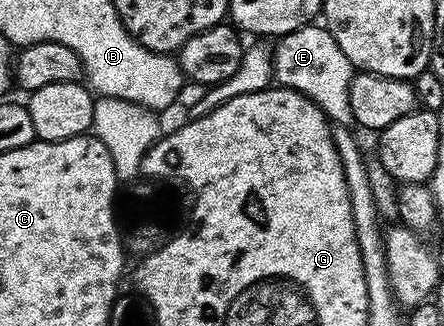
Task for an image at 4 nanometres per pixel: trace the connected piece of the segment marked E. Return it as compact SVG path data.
M322 25L301 27L281 36L277 40L278 48L273 48L274 77L283 87L299 91L316 104L331 124L350 127L354 123L354 114L350 104L350 82L356 74L355 67L344 55L332 33Z

